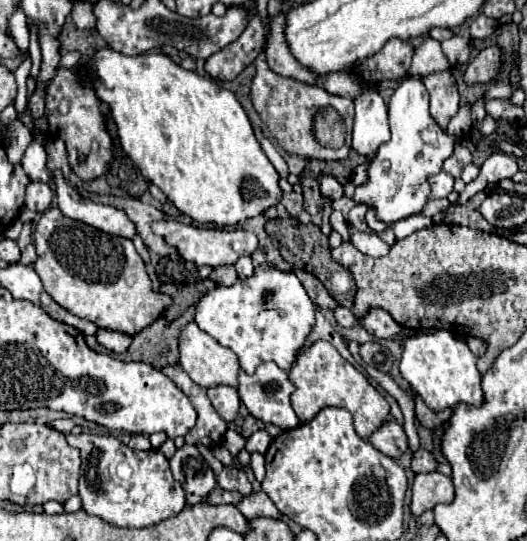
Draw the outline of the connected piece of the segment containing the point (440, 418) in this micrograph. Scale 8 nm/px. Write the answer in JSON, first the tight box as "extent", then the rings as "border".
{"extent":[414,397,450,429],"border":[[[414,397],[414,411],[416,411],[416,419],[424,427],[428,427],[428,429],[438,427],[440,423],[446,423],[448,417],[450,417],[450,409],[446,409],[446,411],[432,411],[430,407],[426,407],[426,403],[420,397]]]}

